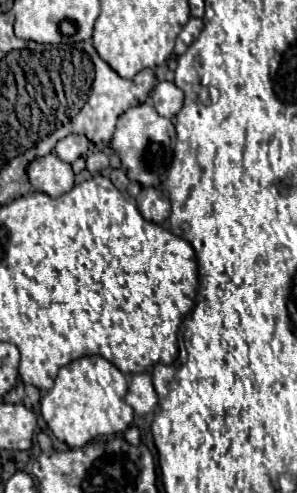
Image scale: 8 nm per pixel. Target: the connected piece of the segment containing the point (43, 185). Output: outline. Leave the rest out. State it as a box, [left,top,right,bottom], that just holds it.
[28,153,74,197]

